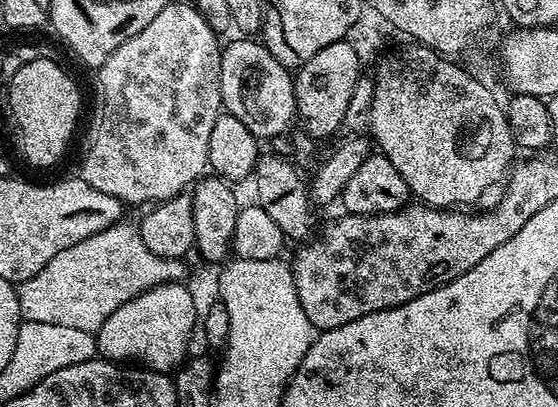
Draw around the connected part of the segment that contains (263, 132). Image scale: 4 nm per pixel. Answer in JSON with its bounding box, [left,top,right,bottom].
[221,37,297,141]

